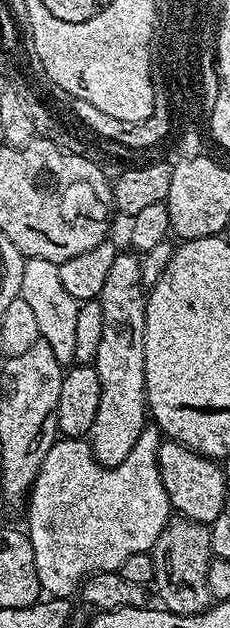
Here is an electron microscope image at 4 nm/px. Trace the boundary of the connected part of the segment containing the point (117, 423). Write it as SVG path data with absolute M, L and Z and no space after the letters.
M118 251L115 264L103 283L99 298L103 307L103 335L92 366L99 375L101 394L99 412L88 435L93 458L107 468L115 467L131 455L139 435L147 427L145 399L145 299L146 286L141 283L141 257L136 252Z

